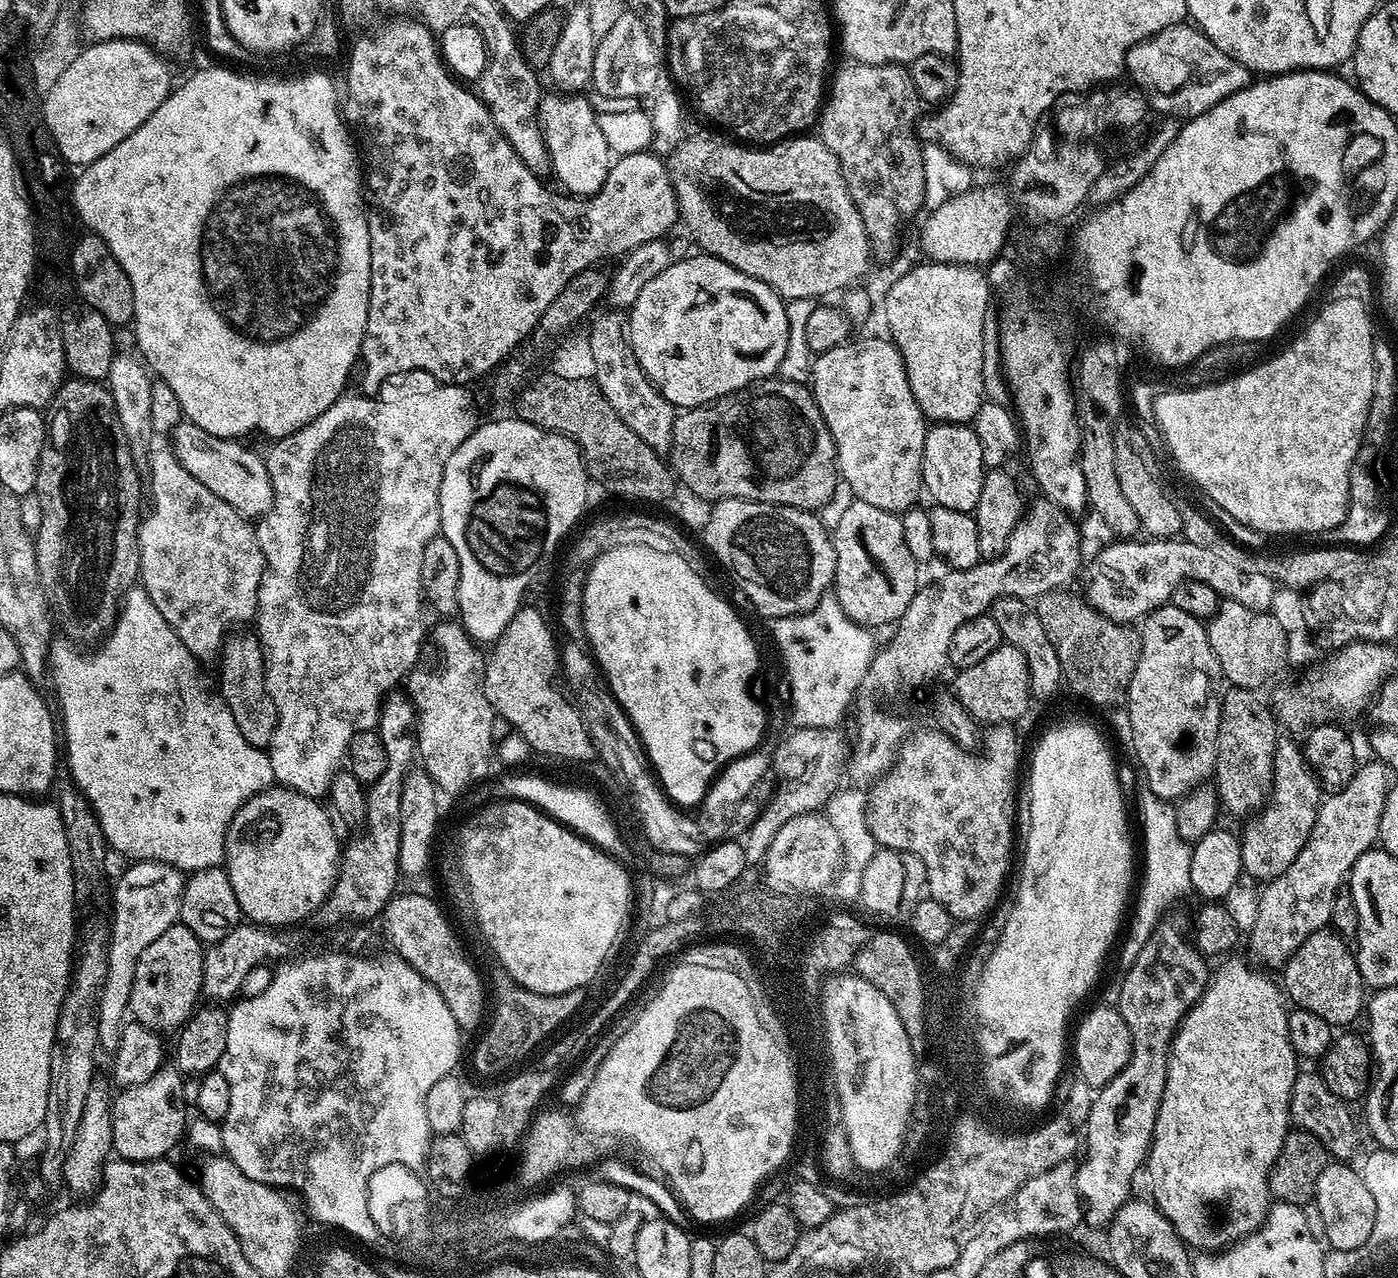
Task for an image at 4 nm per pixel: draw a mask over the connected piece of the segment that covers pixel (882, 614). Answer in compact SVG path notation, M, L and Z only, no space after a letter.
M854 498L830 535L836 555L834 595L844 613L869 630L876 630L879 624L895 625L918 587L918 562L902 538L900 516Z

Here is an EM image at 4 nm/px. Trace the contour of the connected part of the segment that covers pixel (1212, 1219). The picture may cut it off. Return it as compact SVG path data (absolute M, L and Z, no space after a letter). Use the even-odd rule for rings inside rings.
M1225 959L1220 969L1211 973L1208 989L1194 1007L1186 1013L1184 1021L1176 1029L1172 1040L1172 1049L1168 1051L1168 1073L1166 1074L1166 1090L1162 1094L1162 1102L1158 1110L1158 1118L1152 1135L1152 1147L1148 1149L1146 1172L1148 1168L1148 1184L1152 1187L1150 1199L1156 1209L1174 1226L1181 1240L1189 1249L1199 1250L1204 1254L1215 1254L1225 1248L1231 1248L1238 1241L1244 1240L1251 1232L1256 1232L1264 1224L1268 1210L1274 1197L1268 1188L1268 1175L1272 1173L1274 1162L1282 1150L1282 1142L1290 1131L1290 1094L1294 1090L1298 1057L1290 1042L1290 1026L1288 1025L1289 1005L1281 985L1267 976L1267 971L1259 972L1251 968L1244 960Z

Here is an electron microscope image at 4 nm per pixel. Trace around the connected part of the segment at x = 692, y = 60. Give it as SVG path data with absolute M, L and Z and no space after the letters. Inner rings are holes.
M723 6L716 12L702 14L698 17L682 17L673 19L668 25L668 45L666 51L666 68L672 71L672 76L680 80L684 88L688 88L690 95L696 99L700 112L709 116L716 124L725 124L728 128L737 128L740 131L739 139L744 142L759 142L764 146L771 146L793 134L804 134L808 127L817 123L822 101L826 96L826 86L816 84L816 72L800 72L800 40L796 40L796 28L792 28L787 21L781 20L774 10L767 6L761 8L730 8Z

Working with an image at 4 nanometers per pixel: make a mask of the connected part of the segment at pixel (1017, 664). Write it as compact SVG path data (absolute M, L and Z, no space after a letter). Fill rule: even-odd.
M1002 642L998 650L986 654L982 662L974 662L974 666L961 668L955 674L956 681L953 682L951 691L956 701L981 725L1011 725L1011 720L1022 719L1028 712L1028 704L1033 703L1028 659L1013 644Z

